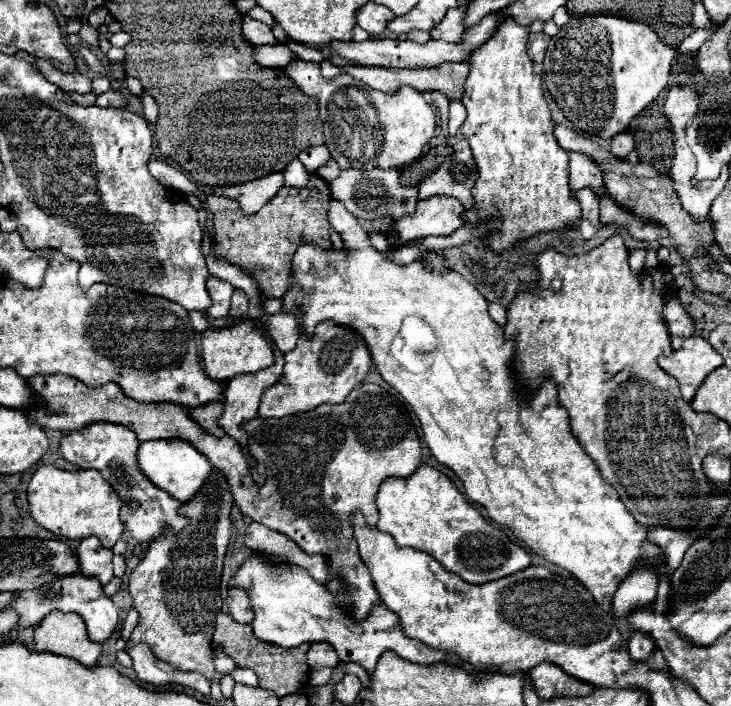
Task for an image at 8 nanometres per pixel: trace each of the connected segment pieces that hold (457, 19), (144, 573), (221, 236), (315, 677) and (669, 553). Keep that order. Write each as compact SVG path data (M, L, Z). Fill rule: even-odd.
M460 6L456 10L448 10L444 22L440 22L438 26L434 26L430 30L430 36L434 40L446 40L446 42L460 42L460 36L464 34L464 10L466 6Z
M212 468L212 474L204 482L202 490L182 504L180 514L188 516L190 526L186 526L180 534L164 534L150 542L146 556L138 564L138 568L130 576L130 596L134 600L134 608L140 612L140 624L132 632L130 642L146 642L154 656L172 664L180 672L200 672L206 678L214 678L214 660L212 660L212 634L216 624L216 614L222 608L220 598L220 574L222 562L230 538L230 506L234 498L230 492L230 484L226 476Z
M312 176L304 188L282 186L272 202L252 214L252 218L244 218L240 210L218 212L214 214L214 252L232 266L244 272L250 270L266 298L282 298L284 290L288 290L288 282L292 282L288 262L292 262L296 248L302 244L314 244L326 250L332 248L326 204L326 182Z
M322 668L319 670L313 670L310 673L309 684L311 686L319 686L327 684L331 678L332 669L331 668Z
M648 528L648 538L660 546L668 558L668 572L674 572L688 546L694 542L694 538L688 538L688 534L680 534L680 530L668 530L668 528Z

